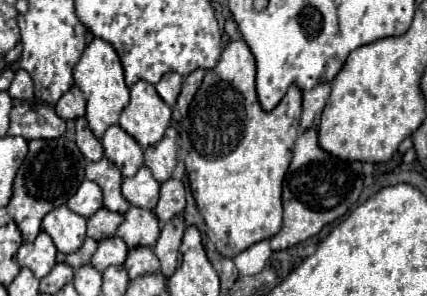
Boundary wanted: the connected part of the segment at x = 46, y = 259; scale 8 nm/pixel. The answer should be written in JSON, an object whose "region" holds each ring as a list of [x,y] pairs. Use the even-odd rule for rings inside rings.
{"region":[[[41,231],[35,241],[23,243],[19,247],[17,263],[21,267],[31,269],[37,279],[43,279],[53,269],[55,255],[57,255],[57,249],[55,249],[51,237],[45,231]]]}

